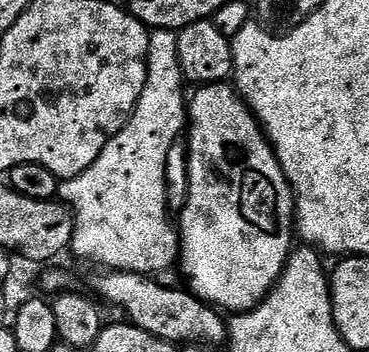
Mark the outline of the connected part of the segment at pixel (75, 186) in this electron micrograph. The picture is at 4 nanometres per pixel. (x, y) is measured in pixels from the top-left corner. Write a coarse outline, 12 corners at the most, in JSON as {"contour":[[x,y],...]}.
{"contour":[[163,58],[130,120],[58,197],[70,253],[155,276],[181,254],[167,215],[177,140]]}

